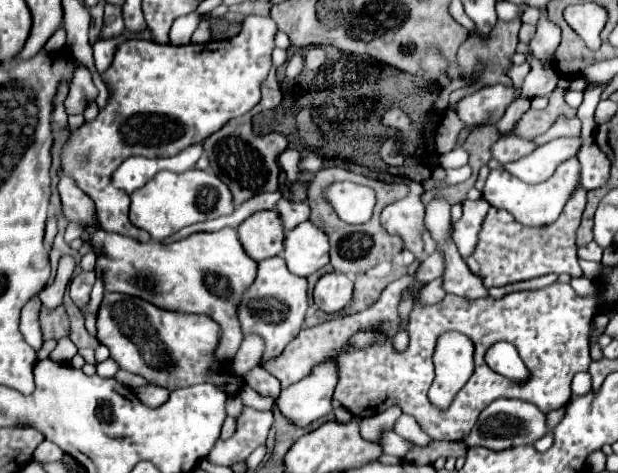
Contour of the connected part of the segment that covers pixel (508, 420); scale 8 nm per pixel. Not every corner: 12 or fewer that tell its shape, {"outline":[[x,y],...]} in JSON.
{"outline":[[517,399],[483,409],[469,447],[501,451],[547,433],[545,413]]}

